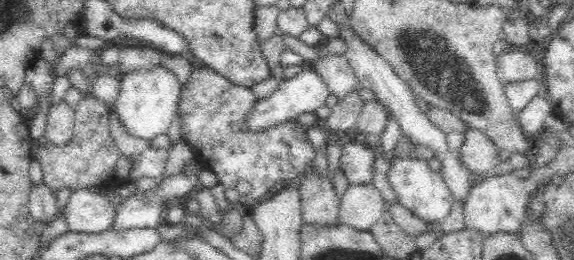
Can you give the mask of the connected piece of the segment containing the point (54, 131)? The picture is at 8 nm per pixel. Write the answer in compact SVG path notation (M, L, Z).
M63 100L54 101L47 113L45 137L48 141L62 145L73 133L73 109Z

